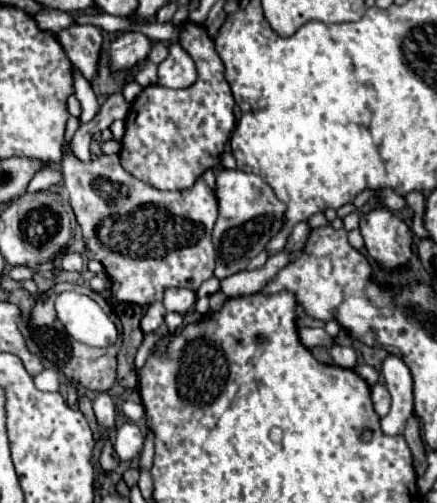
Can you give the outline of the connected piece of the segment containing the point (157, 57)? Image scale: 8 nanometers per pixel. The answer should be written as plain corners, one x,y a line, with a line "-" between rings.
154,42
154,44
152,44
152,50
150,50
150,54
148,54
148,60
154,62
154,64
160,64
166,56
168,56
168,48
166,48
162,42

